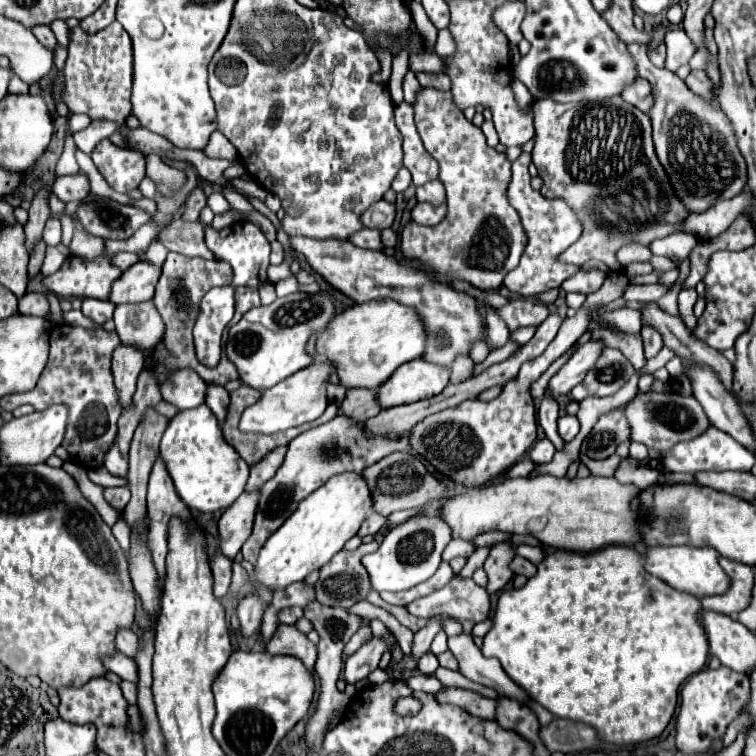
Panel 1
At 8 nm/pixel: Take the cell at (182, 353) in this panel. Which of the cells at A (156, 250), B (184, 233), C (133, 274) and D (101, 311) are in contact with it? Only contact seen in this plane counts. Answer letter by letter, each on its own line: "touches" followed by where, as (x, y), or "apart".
A: touches (165, 259)
B: touches (190, 256)
C: touches (157, 283)
D: apart

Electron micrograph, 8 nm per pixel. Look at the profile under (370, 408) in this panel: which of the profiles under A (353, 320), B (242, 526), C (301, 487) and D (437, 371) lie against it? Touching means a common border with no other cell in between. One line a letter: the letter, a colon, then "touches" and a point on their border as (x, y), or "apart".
A: touches (363, 387)
B: apart
C: touches (354, 416)
D: touches (378, 399)

